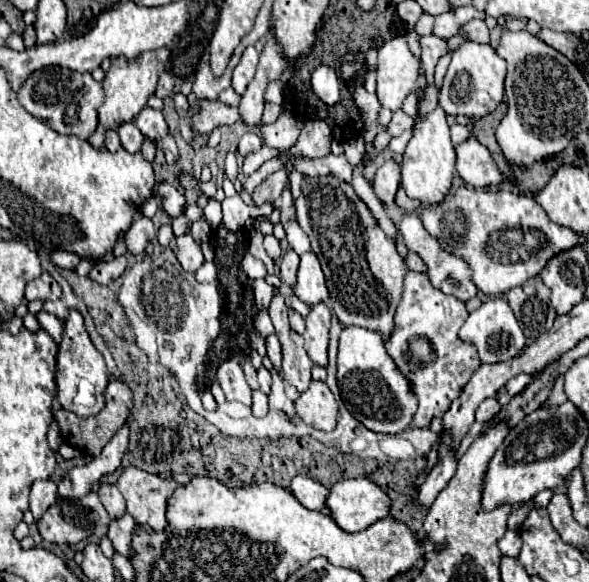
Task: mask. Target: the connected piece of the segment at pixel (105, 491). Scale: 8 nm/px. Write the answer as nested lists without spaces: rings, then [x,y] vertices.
[[[100,483],[98,487],[98,497],[104,505],[104,509],[110,513],[110,517],[120,517],[126,511],[126,501],[116,489],[116,485],[110,483]]]

